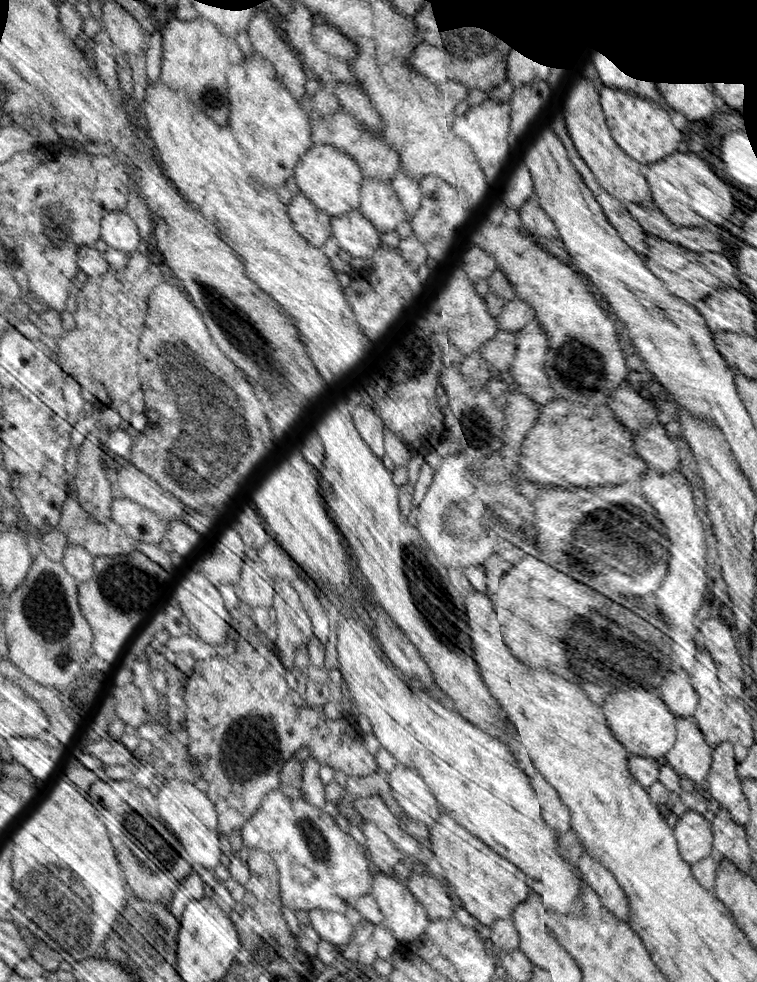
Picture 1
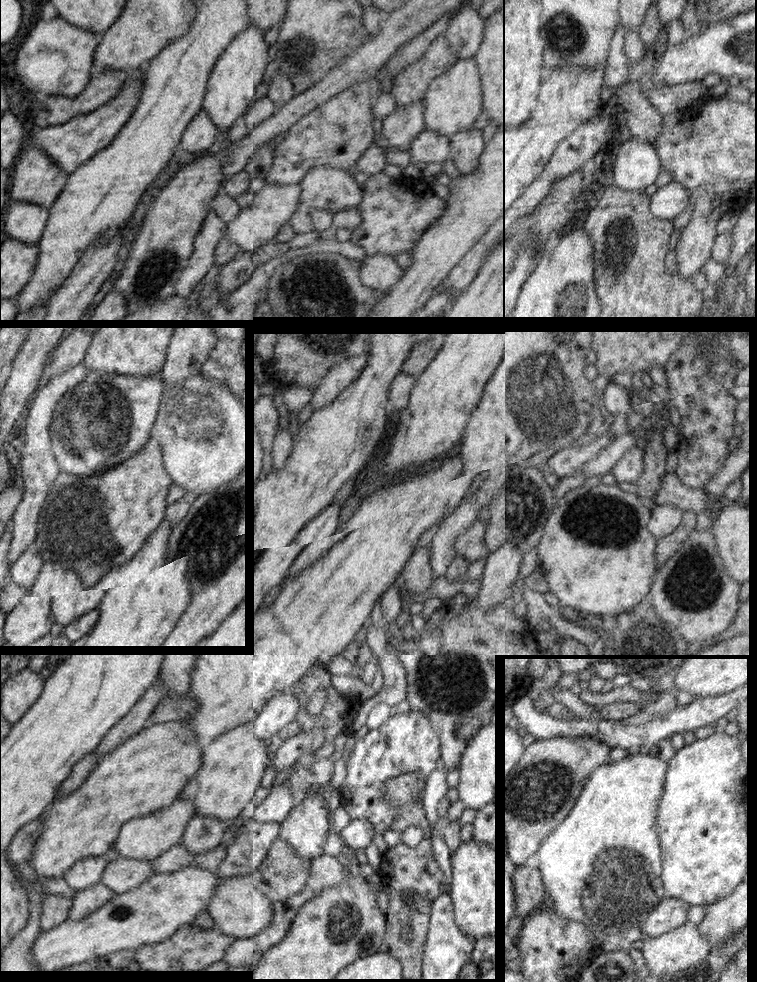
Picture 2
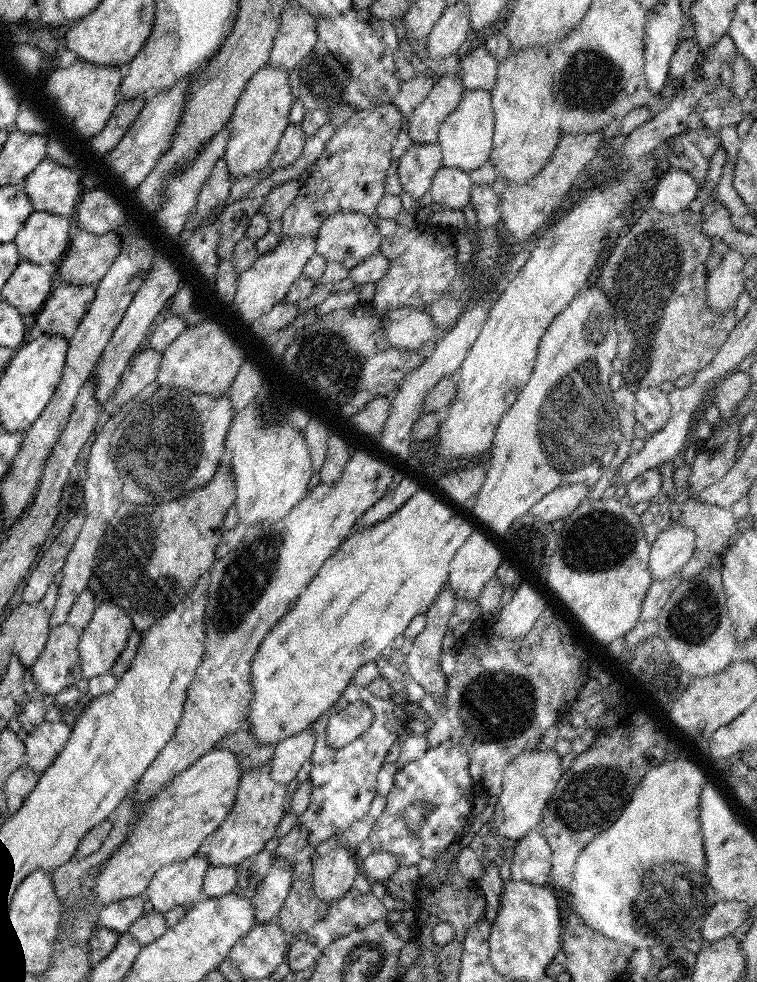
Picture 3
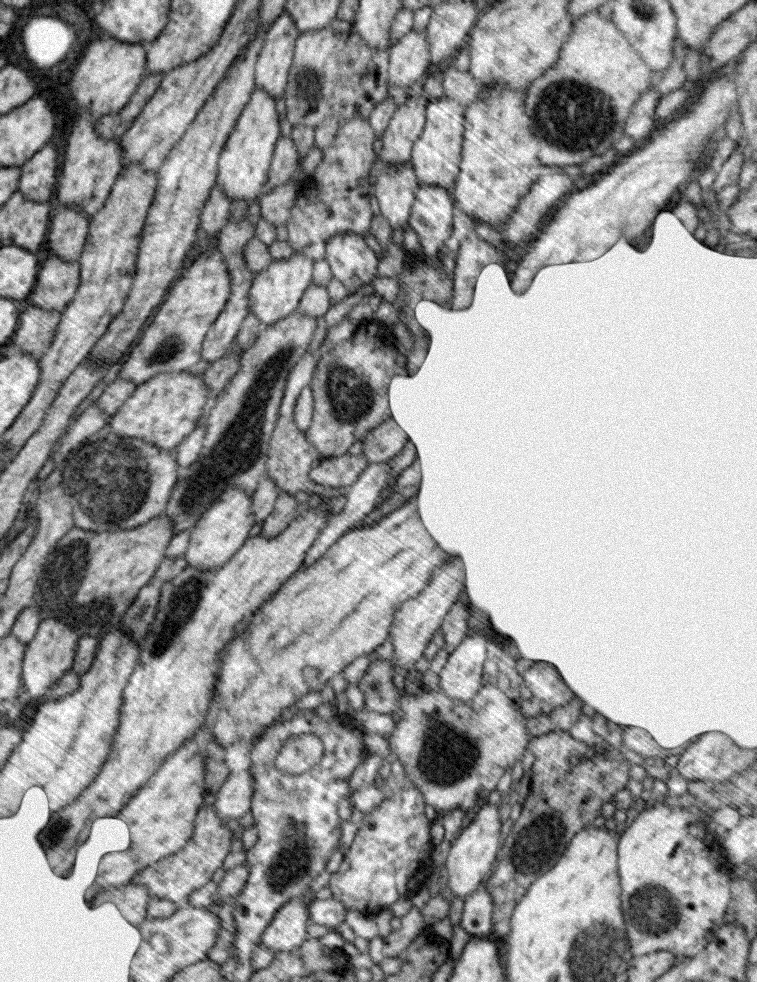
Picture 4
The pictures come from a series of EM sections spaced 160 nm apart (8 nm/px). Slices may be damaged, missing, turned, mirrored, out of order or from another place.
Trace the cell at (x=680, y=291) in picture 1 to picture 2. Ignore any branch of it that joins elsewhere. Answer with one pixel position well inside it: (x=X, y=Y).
(x=69, y=146)

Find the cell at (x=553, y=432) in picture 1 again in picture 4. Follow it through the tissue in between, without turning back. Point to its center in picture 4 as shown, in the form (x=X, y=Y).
(x=164, y=408)

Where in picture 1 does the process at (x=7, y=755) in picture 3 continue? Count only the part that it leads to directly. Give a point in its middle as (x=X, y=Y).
(x=730, y=843)

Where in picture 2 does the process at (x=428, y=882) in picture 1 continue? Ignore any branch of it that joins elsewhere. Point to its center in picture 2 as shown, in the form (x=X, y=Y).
(x=275, y=808)

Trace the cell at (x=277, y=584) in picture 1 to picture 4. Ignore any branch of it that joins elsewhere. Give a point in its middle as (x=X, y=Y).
(x=381, y=697)

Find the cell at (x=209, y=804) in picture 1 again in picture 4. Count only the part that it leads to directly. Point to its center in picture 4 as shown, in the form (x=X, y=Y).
(x=473, y=854)

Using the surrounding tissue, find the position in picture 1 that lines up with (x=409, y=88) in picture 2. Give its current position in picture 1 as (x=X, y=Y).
(x=374, y=179)

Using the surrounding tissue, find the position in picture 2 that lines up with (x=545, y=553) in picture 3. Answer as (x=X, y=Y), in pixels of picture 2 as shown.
(x=541, y=517)

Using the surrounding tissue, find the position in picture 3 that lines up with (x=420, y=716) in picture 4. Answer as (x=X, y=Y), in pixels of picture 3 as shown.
(x=476, y=678)

